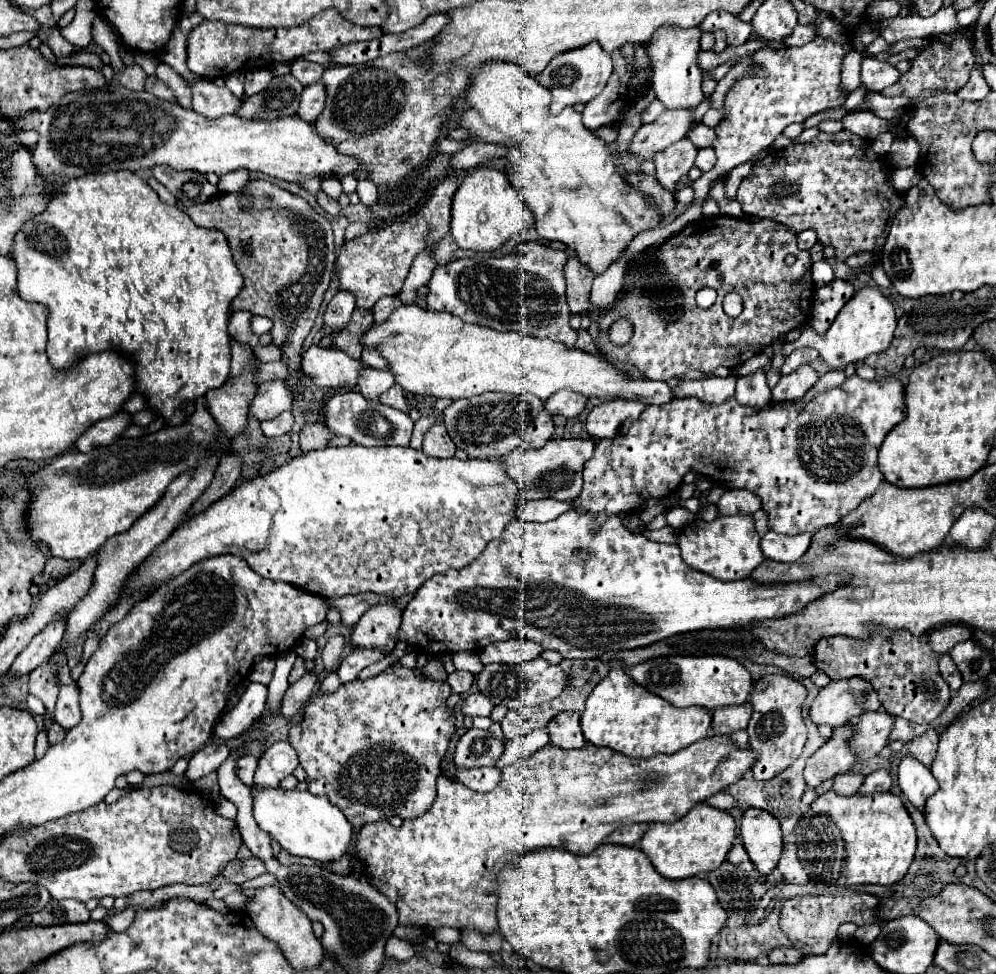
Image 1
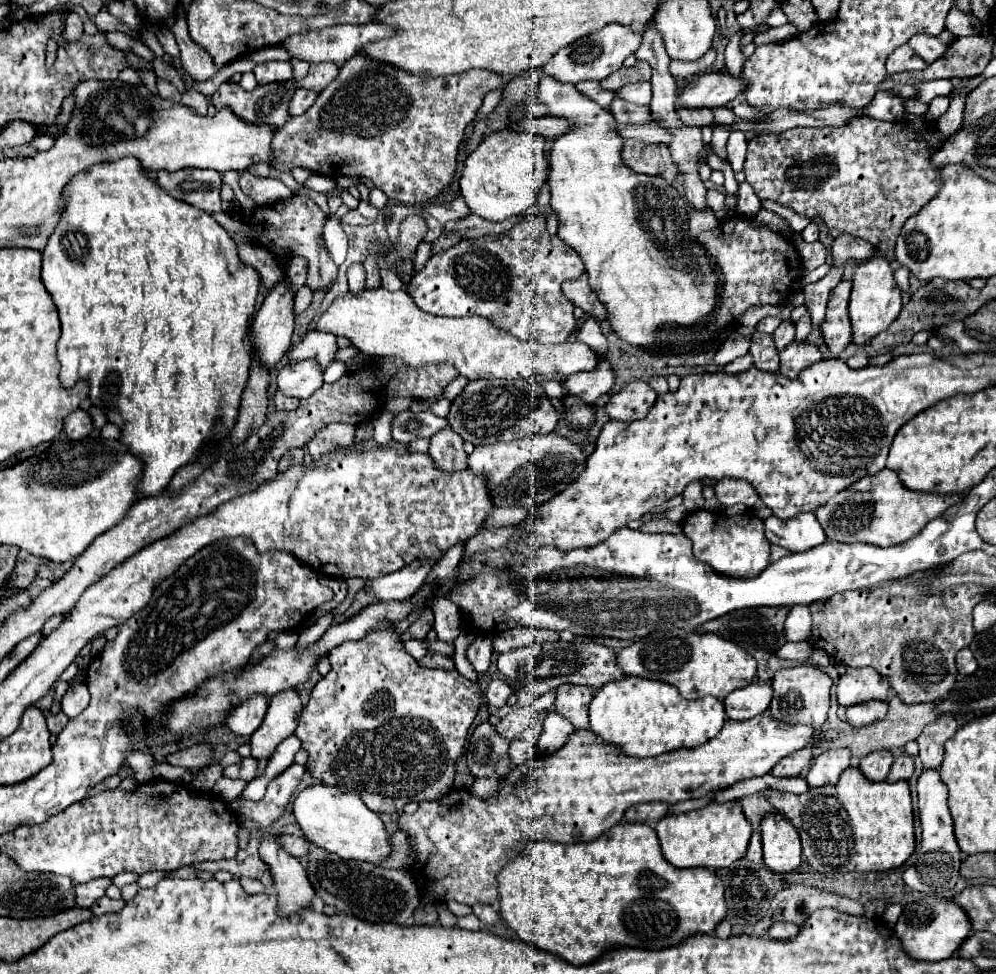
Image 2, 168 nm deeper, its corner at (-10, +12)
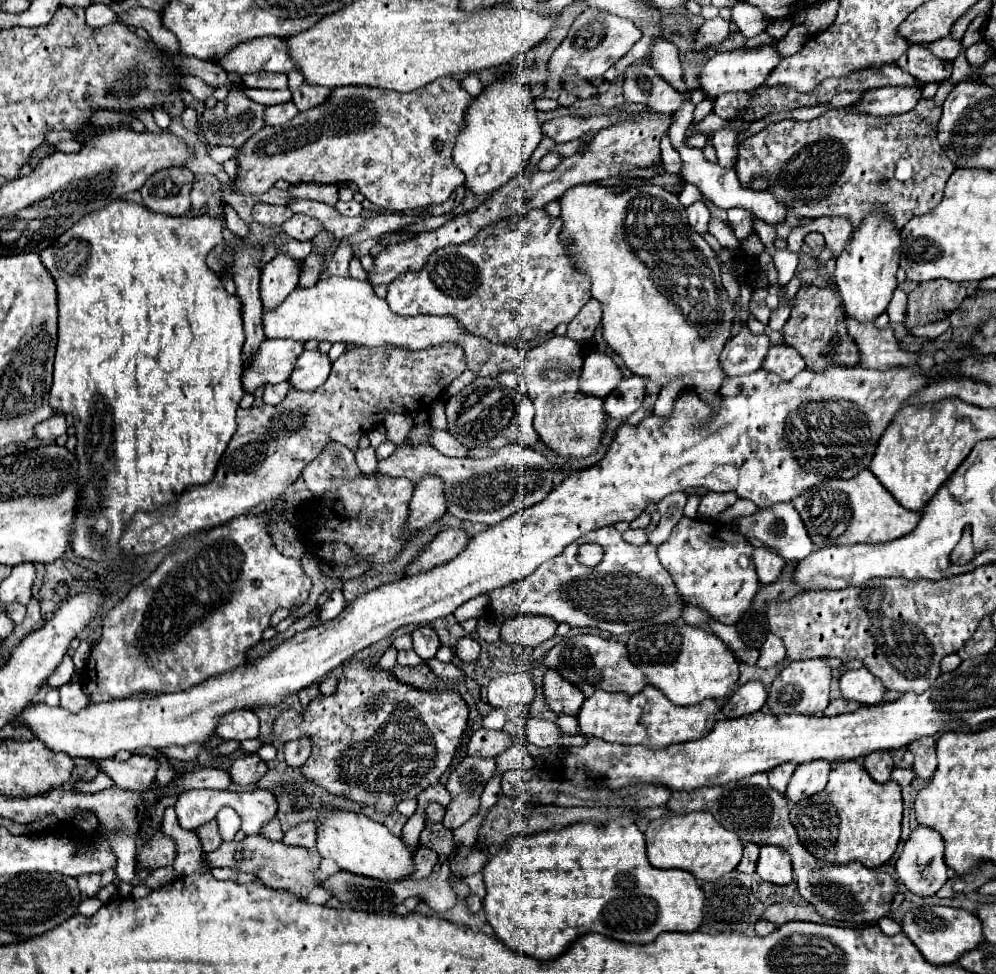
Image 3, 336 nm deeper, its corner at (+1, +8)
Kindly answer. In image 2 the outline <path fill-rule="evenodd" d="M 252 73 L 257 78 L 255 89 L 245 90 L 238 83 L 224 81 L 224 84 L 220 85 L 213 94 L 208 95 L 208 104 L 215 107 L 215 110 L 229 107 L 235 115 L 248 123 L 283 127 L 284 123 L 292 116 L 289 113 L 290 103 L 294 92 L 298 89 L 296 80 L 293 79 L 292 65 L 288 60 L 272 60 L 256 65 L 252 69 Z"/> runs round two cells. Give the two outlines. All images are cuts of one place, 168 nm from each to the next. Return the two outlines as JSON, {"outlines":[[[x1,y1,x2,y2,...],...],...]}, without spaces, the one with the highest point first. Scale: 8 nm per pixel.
{"outlines":[[[272,60,256,65,252,69,257,84,263,85,273,82,286,82,293,78,292,65,288,60]],[[291,78,286,82,273,82,263,85,258,85,253,90,245,90,238,83,230,83,224,81,213,92,209,94,208,104,215,107,215,110,222,109,222,107,229,107,234,111,235,115,240,117,248,123,253,124,268,124,268,126,275,126,277,128,283,127,284,123,292,115,289,113,290,103,294,92,298,89,296,80]]]}

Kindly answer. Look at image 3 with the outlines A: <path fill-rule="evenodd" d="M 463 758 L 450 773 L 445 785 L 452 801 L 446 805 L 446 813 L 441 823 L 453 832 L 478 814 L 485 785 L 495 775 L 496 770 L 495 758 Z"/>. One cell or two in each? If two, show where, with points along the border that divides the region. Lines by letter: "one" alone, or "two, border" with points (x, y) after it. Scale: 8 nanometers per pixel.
A: one

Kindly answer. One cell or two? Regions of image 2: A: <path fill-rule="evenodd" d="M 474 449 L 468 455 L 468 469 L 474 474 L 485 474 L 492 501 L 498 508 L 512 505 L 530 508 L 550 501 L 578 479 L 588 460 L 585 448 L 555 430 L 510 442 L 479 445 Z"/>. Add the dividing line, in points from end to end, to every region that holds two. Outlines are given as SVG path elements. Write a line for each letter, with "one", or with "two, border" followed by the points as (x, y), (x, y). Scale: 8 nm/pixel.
A: one

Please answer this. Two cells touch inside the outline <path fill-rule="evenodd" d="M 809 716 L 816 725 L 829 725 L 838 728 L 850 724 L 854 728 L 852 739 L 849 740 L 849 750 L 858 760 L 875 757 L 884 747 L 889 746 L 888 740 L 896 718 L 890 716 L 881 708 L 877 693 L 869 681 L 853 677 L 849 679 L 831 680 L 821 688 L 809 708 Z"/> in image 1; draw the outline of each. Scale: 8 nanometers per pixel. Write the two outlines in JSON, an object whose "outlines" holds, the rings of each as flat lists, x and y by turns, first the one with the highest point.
{"outlines":[[[853,677,831,680,821,688,809,708,809,716,816,725,838,728,864,713,881,708,877,693,869,681]],[[883,708,852,719,850,726,854,728,854,733,849,740,849,750,860,762,875,757,884,747,889,746,888,740,895,721,896,718]]]}

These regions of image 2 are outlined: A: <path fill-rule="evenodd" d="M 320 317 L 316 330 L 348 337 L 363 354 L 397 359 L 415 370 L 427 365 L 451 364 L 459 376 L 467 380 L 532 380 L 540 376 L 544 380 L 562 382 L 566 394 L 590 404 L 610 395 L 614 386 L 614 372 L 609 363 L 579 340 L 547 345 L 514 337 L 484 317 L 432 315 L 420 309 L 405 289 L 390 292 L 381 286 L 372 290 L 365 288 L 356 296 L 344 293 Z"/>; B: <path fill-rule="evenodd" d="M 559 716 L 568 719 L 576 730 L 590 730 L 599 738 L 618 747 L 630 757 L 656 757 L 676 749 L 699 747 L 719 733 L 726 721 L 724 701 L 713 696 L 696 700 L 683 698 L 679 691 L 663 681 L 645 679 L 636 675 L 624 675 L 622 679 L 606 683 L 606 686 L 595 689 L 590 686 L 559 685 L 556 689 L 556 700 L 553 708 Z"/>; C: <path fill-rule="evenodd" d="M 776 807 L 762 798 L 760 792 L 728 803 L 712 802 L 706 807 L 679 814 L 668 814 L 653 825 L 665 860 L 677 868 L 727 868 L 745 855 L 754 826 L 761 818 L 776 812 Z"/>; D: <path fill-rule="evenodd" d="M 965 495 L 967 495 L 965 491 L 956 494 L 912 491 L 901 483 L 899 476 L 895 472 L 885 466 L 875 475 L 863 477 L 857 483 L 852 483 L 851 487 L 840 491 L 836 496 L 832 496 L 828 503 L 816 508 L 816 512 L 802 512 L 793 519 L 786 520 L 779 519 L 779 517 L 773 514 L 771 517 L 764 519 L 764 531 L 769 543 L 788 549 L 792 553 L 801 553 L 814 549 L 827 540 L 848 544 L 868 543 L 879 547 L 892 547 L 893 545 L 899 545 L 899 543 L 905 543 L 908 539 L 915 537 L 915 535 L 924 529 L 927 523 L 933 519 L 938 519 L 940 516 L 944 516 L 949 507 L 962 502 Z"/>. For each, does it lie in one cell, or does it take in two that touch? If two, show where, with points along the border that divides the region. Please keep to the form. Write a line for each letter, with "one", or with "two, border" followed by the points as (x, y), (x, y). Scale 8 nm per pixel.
A: two, border (601, 357), (596, 367), (590, 370), (574, 372), (563, 383)
B: two, border (595, 691), (587, 707), (588, 729)
C: two, border (738, 800), (743, 815), (753, 826)
D: two, border (816, 512), (815, 517), (827, 539)

